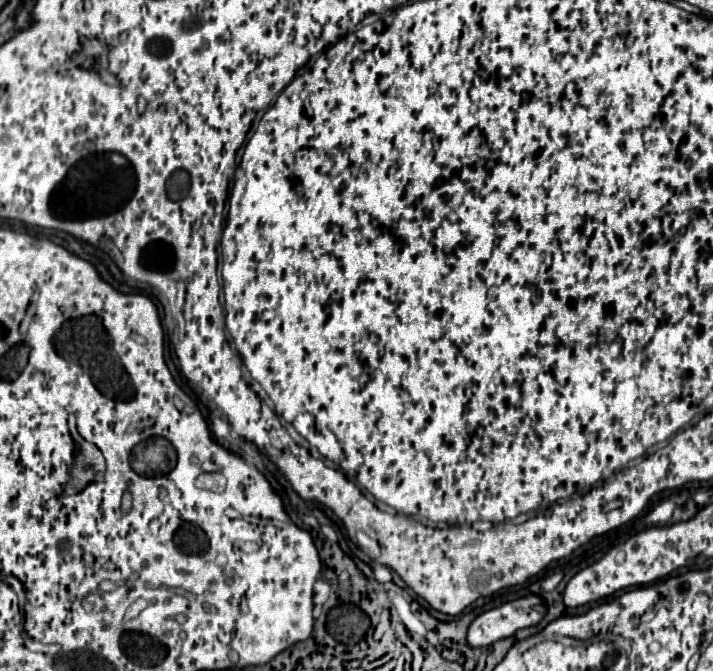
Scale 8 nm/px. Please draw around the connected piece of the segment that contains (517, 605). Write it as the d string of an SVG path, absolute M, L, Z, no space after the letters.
M537 594L505 602L497 608L479 614L471 622L467 632L467 642L475 648L489 646L501 638L513 636L519 628L539 624L543 616L545 616L545 606L541 602L541 596Z

